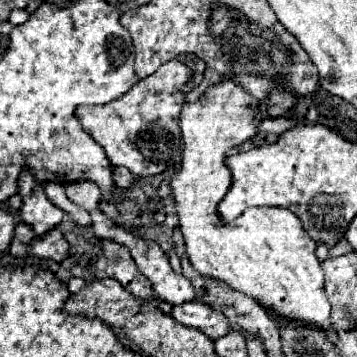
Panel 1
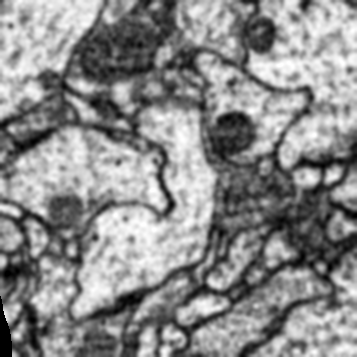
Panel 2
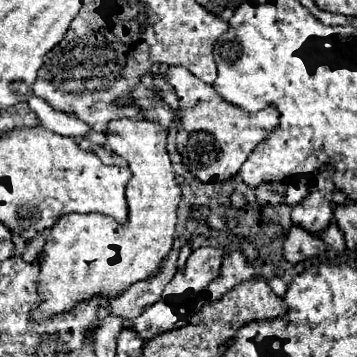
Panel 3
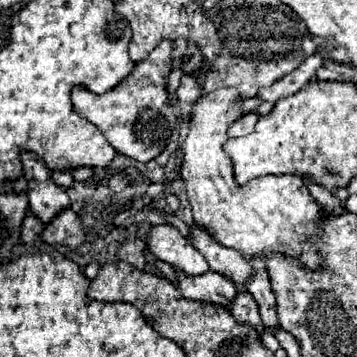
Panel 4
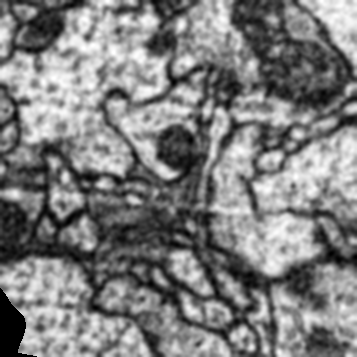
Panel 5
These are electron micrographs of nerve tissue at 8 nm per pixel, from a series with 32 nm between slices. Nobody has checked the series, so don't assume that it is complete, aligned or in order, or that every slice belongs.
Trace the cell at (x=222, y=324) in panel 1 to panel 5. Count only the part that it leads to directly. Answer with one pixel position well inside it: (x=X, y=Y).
(x=217, y=315)

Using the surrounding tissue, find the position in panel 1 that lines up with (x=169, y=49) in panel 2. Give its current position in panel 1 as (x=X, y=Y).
(x=211, y=54)

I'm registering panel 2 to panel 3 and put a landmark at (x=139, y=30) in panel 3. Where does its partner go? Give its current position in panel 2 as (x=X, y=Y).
(x=167, y=17)

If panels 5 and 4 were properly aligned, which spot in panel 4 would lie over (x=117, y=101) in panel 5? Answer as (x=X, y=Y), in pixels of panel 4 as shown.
(x=81, y=90)

